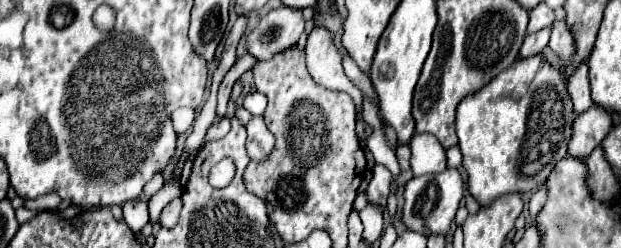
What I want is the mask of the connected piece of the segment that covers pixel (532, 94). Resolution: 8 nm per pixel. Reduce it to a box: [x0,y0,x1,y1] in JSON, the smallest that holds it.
[457,55,573,205]

